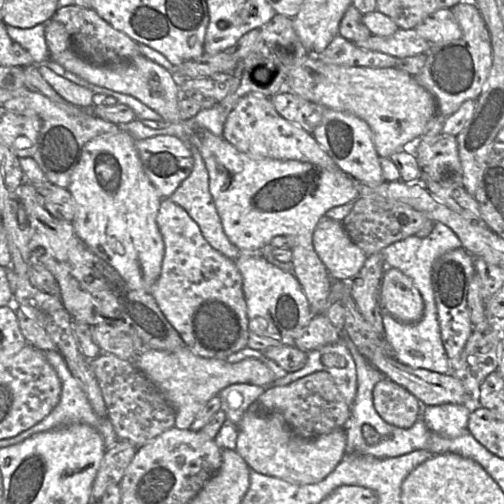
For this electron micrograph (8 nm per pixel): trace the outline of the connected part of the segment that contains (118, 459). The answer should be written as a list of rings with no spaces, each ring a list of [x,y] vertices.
[[[120,439],[113,447],[105,451],[92,486],[91,497],[93,501],[99,501],[108,486],[119,484],[137,451],[138,448],[131,442]]]

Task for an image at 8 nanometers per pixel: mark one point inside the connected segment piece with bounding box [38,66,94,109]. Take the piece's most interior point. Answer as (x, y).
(76, 95)

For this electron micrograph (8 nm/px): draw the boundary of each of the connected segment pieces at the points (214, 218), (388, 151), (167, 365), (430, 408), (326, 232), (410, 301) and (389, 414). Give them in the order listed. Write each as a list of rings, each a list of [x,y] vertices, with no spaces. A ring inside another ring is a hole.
[[[189,147],[194,160],[192,172],[168,199],[183,208],[187,214],[197,223],[204,239],[213,249],[227,258],[235,260],[240,255],[242,255],[242,253],[234,244],[229,241],[223,231],[220,217],[209,192],[209,176],[203,158],[195,147]]]
[[[309,55],[289,71],[285,90],[310,102],[364,120],[372,130],[375,148],[380,158],[390,157],[396,152],[403,151],[403,147],[407,143],[419,140],[436,113],[434,97],[413,76],[395,67],[346,67],[327,64],[319,60],[315,55]]]
[[[188,347],[175,351],[147,350],[132,359],[136,368],[162,393],[175,410],[175,427],[191,429],[197,414],[205,404],[229,385],[248,383],[268,387],[276,379],[274,372],[262,361],[248,358],[237,363],[203,358]]]
[[[472,404],[428,405],[424,407],[422,417],[431,431],[446,438],[457,438],[469,433],[471,410]]]
[[[327,217],[314,230],[313,246],[332,280],[350,281],[367,258],[349,238],[341,222]]]
[[[386,267],[383,272],[380,302],[384,311],[401,322],[417,322],[423,316],[424,303],[420,292],[407,275],[394,267]]]
[[[390,379],[379,381],[372,391],[373,405],[388,424],[410,428],[421,415],[421,403],[403,386]]]

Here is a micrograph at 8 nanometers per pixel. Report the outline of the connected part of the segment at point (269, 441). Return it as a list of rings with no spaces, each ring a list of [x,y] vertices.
[[[250,411],[237,425],[236,451],[251,470],[298,485],[315,484],[328,476],[345,456],[346,431],[338,428],[315,438],[302,438],[290,429],[278,412]]]

